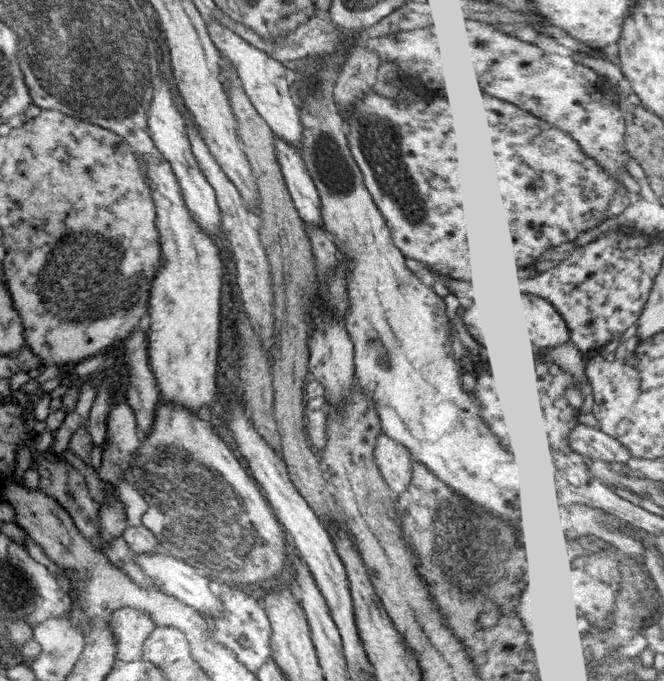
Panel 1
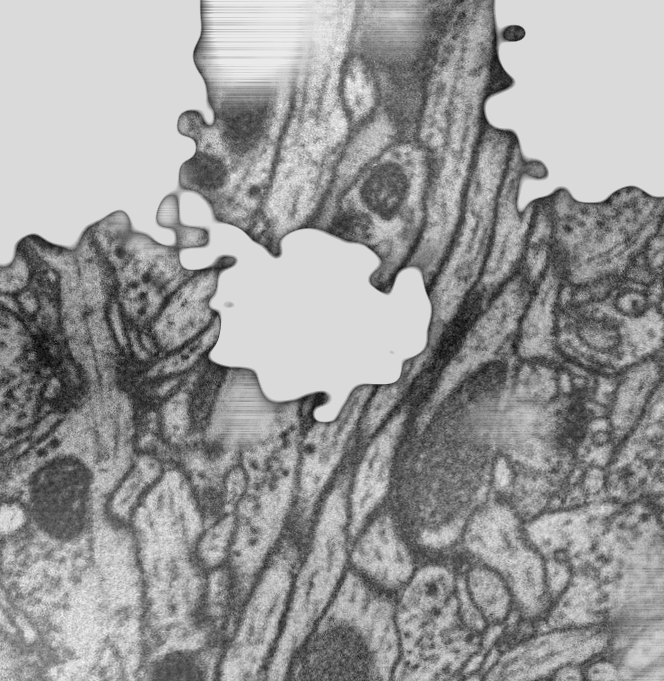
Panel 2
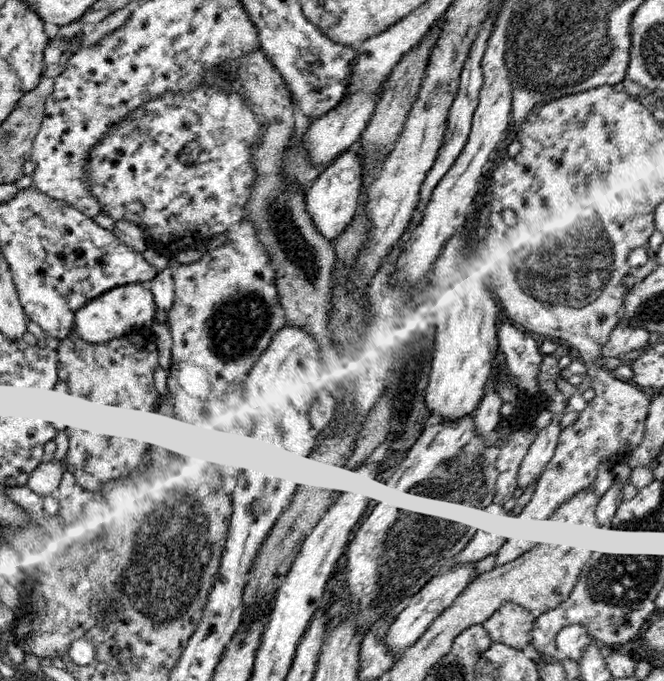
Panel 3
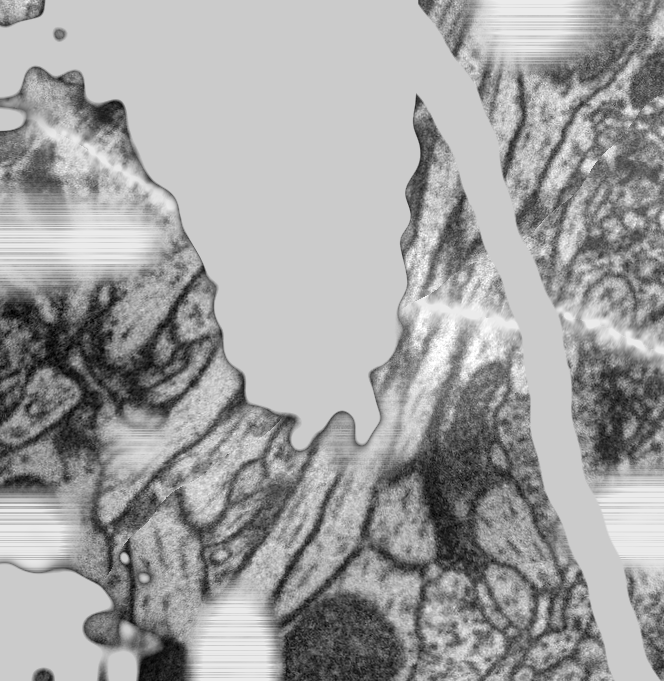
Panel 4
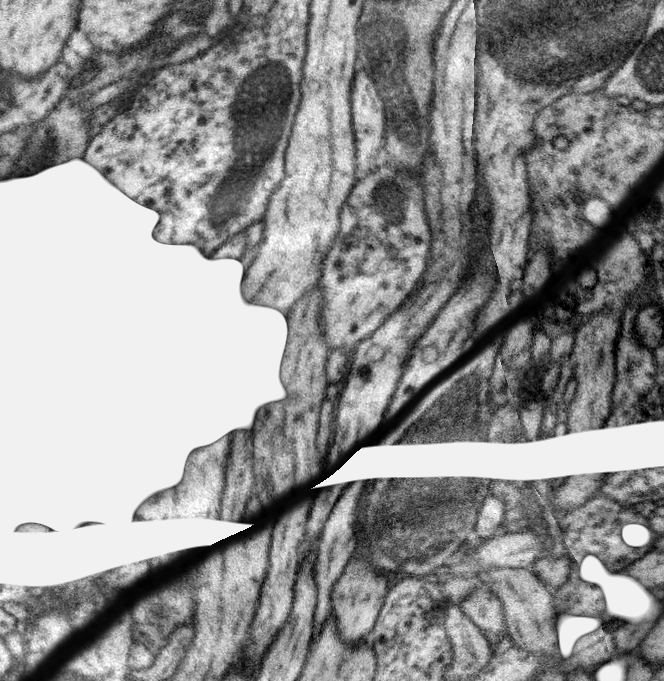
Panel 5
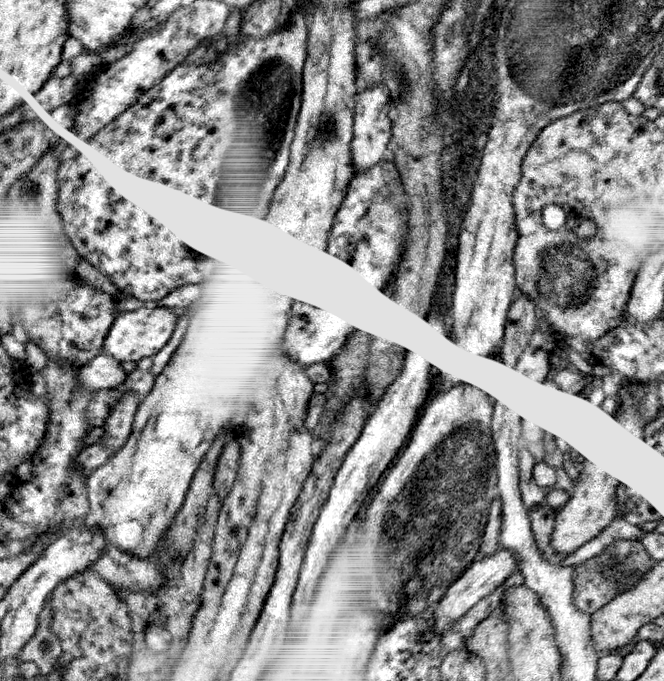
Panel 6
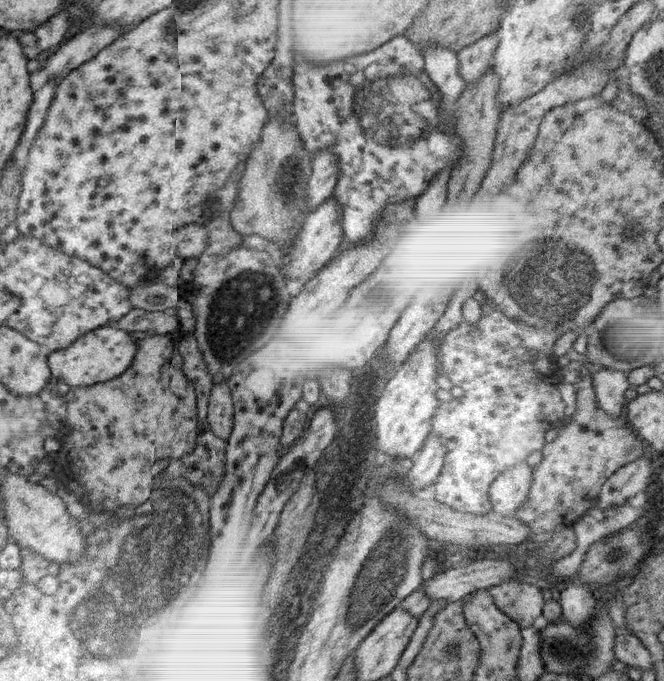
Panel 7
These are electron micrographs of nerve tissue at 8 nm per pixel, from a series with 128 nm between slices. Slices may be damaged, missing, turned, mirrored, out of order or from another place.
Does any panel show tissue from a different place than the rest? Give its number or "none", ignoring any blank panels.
none

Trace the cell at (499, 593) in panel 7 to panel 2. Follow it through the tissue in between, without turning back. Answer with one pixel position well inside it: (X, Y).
(488, 589)

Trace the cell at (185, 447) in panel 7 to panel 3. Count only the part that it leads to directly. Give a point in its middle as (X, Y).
(113, 391)

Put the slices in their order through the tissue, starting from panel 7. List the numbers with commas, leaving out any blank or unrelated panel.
7, 3, 1, 6, 5, 2, 4

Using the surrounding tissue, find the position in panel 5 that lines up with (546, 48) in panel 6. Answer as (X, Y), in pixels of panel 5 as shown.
(524, 35)

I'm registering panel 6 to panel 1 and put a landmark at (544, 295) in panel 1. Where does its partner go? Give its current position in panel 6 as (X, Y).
(120, 314)

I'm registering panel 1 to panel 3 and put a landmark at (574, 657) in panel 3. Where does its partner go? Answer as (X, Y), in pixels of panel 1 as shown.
(63, 666)

